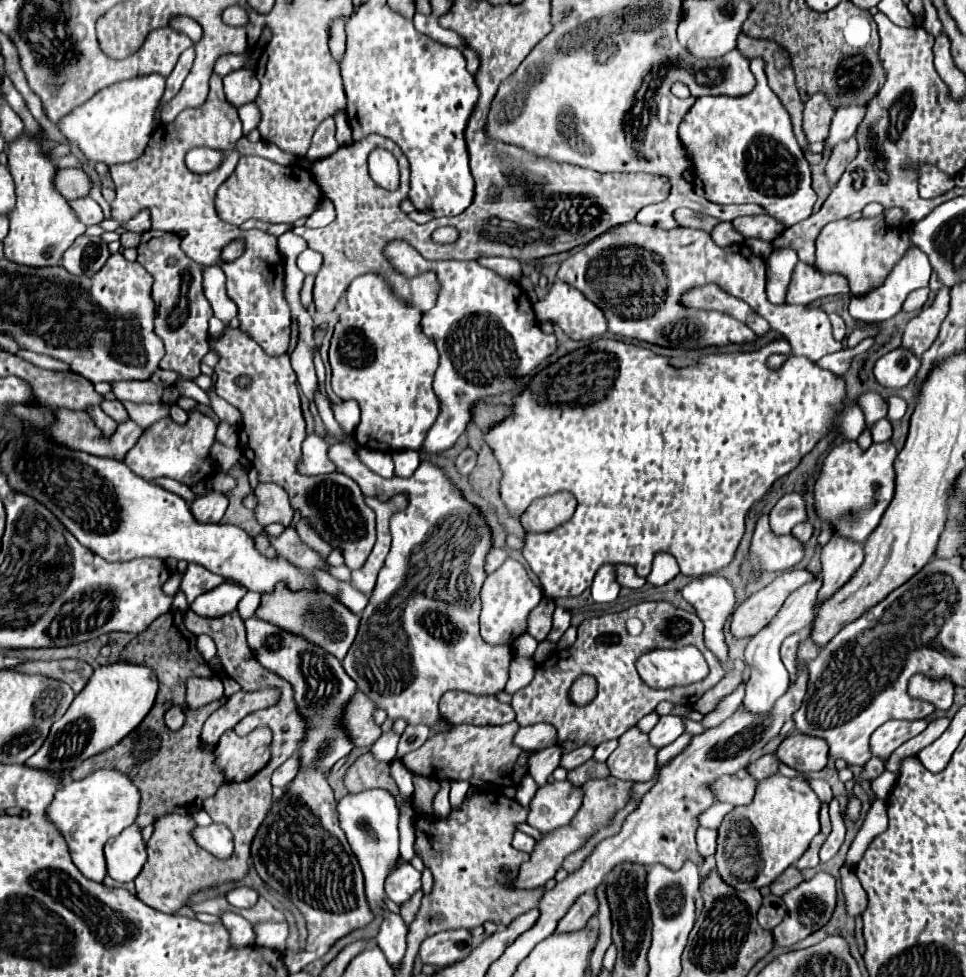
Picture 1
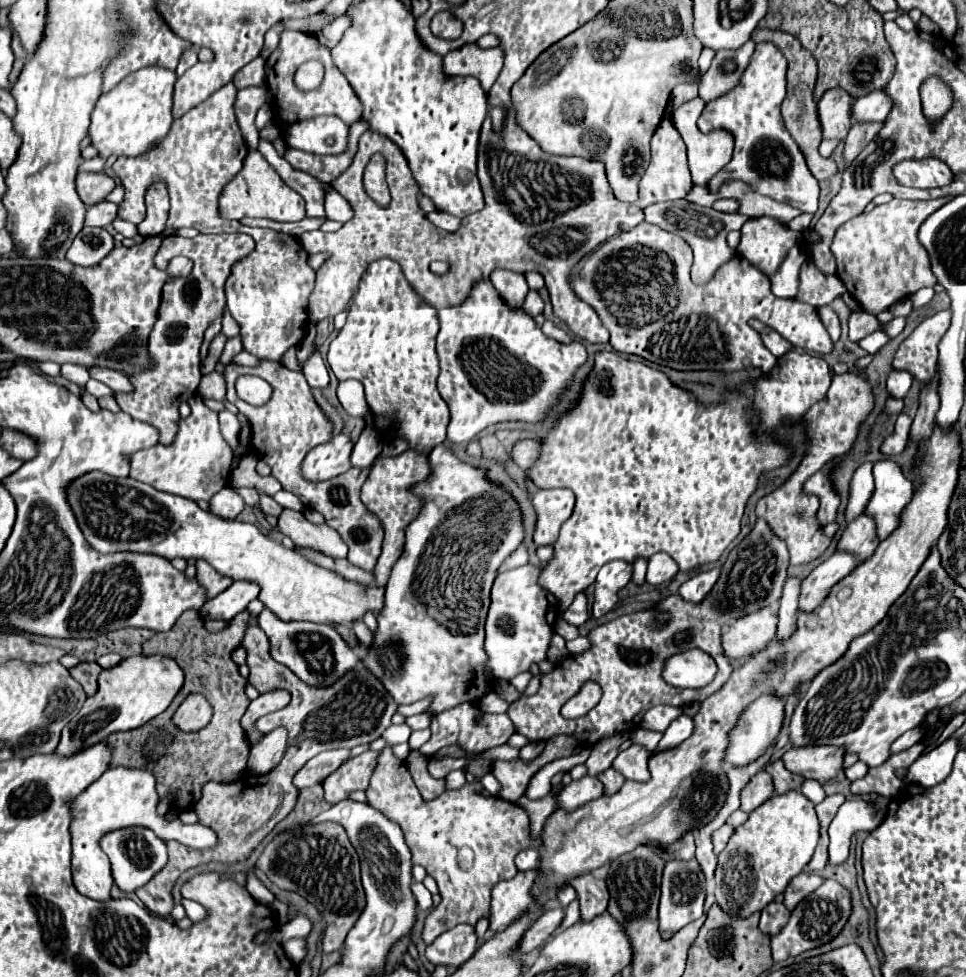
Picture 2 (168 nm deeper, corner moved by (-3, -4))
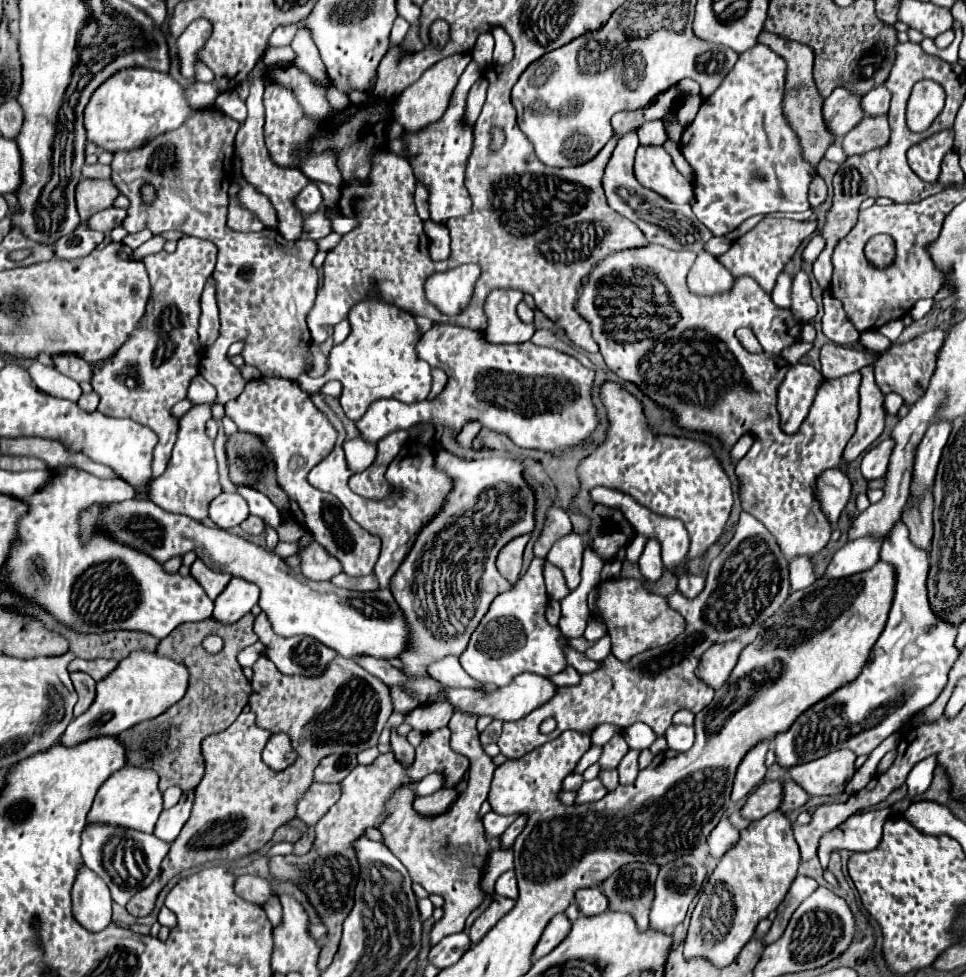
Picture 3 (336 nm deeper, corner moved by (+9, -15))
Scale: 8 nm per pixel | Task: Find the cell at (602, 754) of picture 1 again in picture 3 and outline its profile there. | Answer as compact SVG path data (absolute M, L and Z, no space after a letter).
M641 722L625 728L623 736L625 736L629 748L637 748L637 750L645 750L645 748L649 748L655 742L653 730L647 724L641 724Z

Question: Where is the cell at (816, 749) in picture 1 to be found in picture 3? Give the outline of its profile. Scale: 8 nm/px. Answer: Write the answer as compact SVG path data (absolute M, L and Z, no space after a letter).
M837 750L831 752L815 762L799 764L789 768L789 776L807 790L811 796L825 796L825 794L839 794L845 790L847 780L855 774L855 752L851 750Z

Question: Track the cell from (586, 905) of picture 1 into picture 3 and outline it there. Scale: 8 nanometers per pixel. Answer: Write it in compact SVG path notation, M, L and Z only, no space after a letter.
M583 888L575 894L575 898L581 908L581 914L585 916L595 916L609 908L609 900L607 896L603 896L601 888Z

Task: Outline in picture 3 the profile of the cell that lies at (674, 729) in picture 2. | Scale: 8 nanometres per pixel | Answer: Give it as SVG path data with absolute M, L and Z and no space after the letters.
M669 726L667 728L667 744L671 750L675 752L687 752L691 746L693 746L693 740L695 740L695 732L693 732L693 726Z

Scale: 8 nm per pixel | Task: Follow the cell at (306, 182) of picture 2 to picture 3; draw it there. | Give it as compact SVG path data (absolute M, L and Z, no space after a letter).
M311 182L299 196L297 196L299 200L297 200L297 208L305 214L305 216L309 216L309 214L313 214L319 206L321 206L321 202L323 202L323 198L321 198L321 192L319 192L319 188L317 188L317 184L315 182Z

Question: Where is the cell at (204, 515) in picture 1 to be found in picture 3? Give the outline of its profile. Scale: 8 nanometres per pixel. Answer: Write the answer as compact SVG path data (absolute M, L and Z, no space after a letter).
M223 492L209 504L209 518L223 530L239 526L249 516L249 506L245 498L237 492Z

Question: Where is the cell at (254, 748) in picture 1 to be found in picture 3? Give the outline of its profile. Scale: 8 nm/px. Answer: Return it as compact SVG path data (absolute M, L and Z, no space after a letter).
M273 734L263 750L263 762L271 766L273 770L283 770L289 764L295 762L295 748L291 746L291 740L287 734Z

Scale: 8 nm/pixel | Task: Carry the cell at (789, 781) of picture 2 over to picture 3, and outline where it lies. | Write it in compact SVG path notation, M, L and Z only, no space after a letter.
M789 778L783 780L783 788L785 788L785 798L779 808L783 814L789 814L795 808L803 808L811 798L799 784L795 784L795 780L789 780Z

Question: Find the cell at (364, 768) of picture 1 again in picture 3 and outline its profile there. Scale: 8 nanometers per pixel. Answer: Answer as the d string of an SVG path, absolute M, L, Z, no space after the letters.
M455 712L449 730L451 730L451 748L457 754L463 754L469 758L469 788L457 798L457 802L441 816L419 816L413 810L413 790L411 788L399 788L393 798L387 802L389 816L381 824L381 834L385 836L385 844L389 850L405 864L409 870L413 882L421 884L429 894L441 894L445 898L445 916L435 922L431 930L431 944L439 944L445 936L463 932L467 916L483 902L485 894L479 888L483 866L487 862L489 852L499 848L499 840L487 840L483 824L479 820L477 804L483 804L489 792L491 776L495 770L495 764L491 758L483 752L479 744L479 732L475 728L477 718L467 716L461 712Z

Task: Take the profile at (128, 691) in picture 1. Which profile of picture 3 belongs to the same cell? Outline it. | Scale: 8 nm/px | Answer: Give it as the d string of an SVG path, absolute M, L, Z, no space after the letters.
M139 650L119 662L119 666L103 680L97 682L97 696L89 710L77 716L65 730L61 744L75 746L97 736L117 736L119 732L143 722L157 718L169 706L173 706L187 690L189 672L187 666L171 658L163 658L155 652Z

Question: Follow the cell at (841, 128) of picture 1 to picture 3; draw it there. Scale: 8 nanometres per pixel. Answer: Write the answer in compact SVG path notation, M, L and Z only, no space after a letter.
M881 84L879 88L875 88L863 96L863 110L869 116L887 114L889 112L889 100L891 100L891 92L887 92L887 88Z

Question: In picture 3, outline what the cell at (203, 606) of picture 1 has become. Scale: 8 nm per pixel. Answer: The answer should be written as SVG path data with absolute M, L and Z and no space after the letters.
M231 578L227 588L215 600L213 618L223 624L237 622L241 616L251 612L257 600L259 600L259 586L243 578Z

